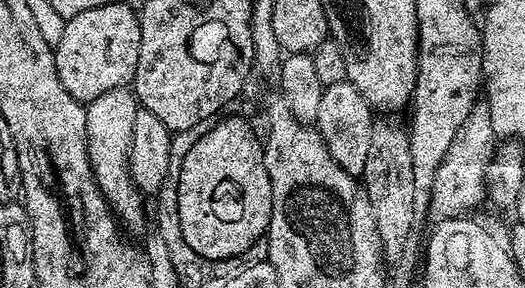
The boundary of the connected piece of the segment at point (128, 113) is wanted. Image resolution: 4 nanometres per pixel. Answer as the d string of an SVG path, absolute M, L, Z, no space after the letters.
M125 87L106 91L106 95L98 95L98 99L87 102L84 111L88 158L92 164L92 174L98 183L100 193L108 202L108 208L115 213L117 222L125 230L140 229L144 225L145 198L136 188L128 170L128 148L130 147L130 135L134 131L134 115L137 108L135 92Z

